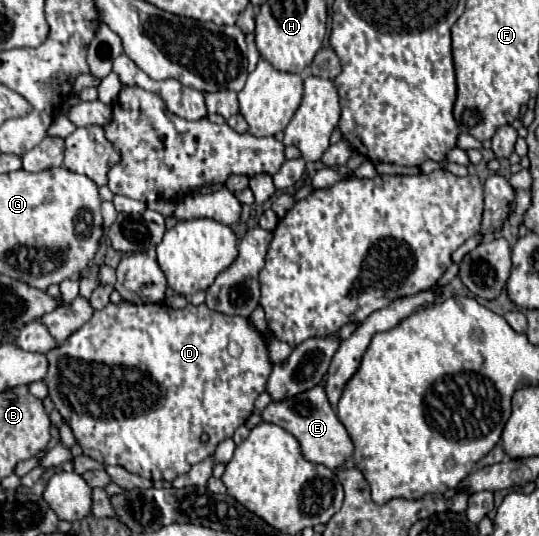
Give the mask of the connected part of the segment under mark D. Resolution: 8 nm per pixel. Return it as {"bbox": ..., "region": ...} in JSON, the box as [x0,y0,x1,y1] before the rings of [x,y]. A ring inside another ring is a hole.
{"bbox":[46,301,272,481],"region":[[[122,301],[120,305],[108,305],[102,311],[96,311],[94,317],[86,323],[88,327],[92,327],[92,335],[84,329],[72,333],[64,345],[58,345],[56,351],[48,351],[48,375],[46,375],[46,385],[50,389],[50,399],[54,401],[56,409],[60,411],[60,415],[64,417],[66,423],[70,423],[72,433],[78,441],[78,445],[82,447],[84,455],[104,463],[104,465],[120,465],[130,473],[136,473],[144,479],[154,479],[154,469],[156,469],[156,481],[164,479],[164,481],[174,481],[178,475],[184,475],[190,471],[190,467],[194,463],[198,463],[200,459],[206,459],[208,455],[214,453],[216,445],[220,441],[224,441],[226,437],[232,437],[232,433],[252,415],[254,411],[254,401],[258,399],[258,395],[266,389],[266,379],[268,379],[268,371],[272,371],[272,363],[268,357],[268,349],[264,343],[264,337],[254,329],[254,325],[250,323],[250,319],[240,319],[240,317],[228,317],[222,315],[218,311],[208,309],[206,305],[186,305],[184,309],[170,309],[164,303],[152,303],[152,305],[134,305],[128,301]],[[202,433],[208,433],[208,441],[204,443],[200,439]]]}

